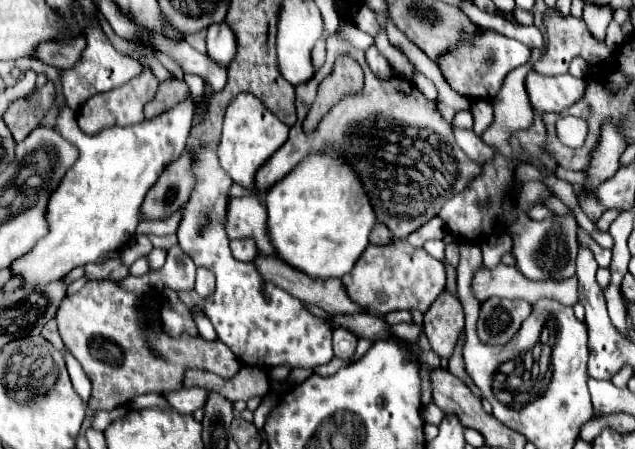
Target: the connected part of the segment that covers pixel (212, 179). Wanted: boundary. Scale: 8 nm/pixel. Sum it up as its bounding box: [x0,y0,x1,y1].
[177,142,333,368]

